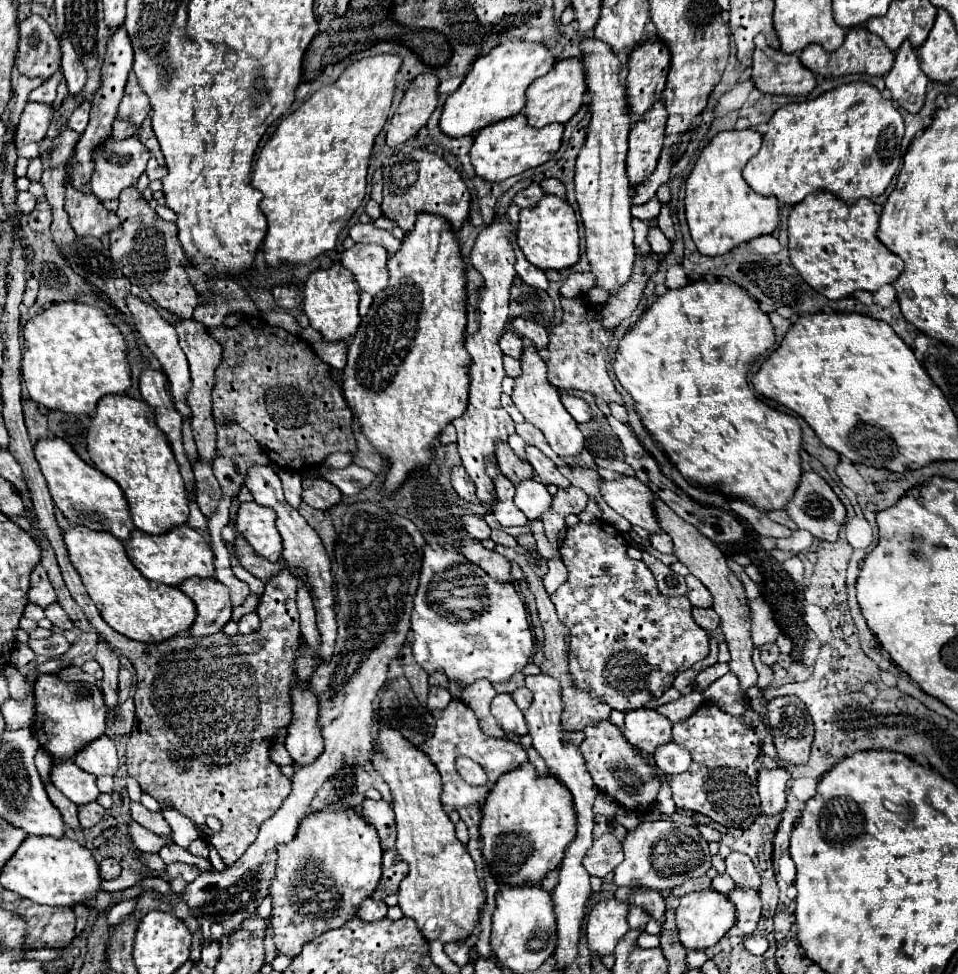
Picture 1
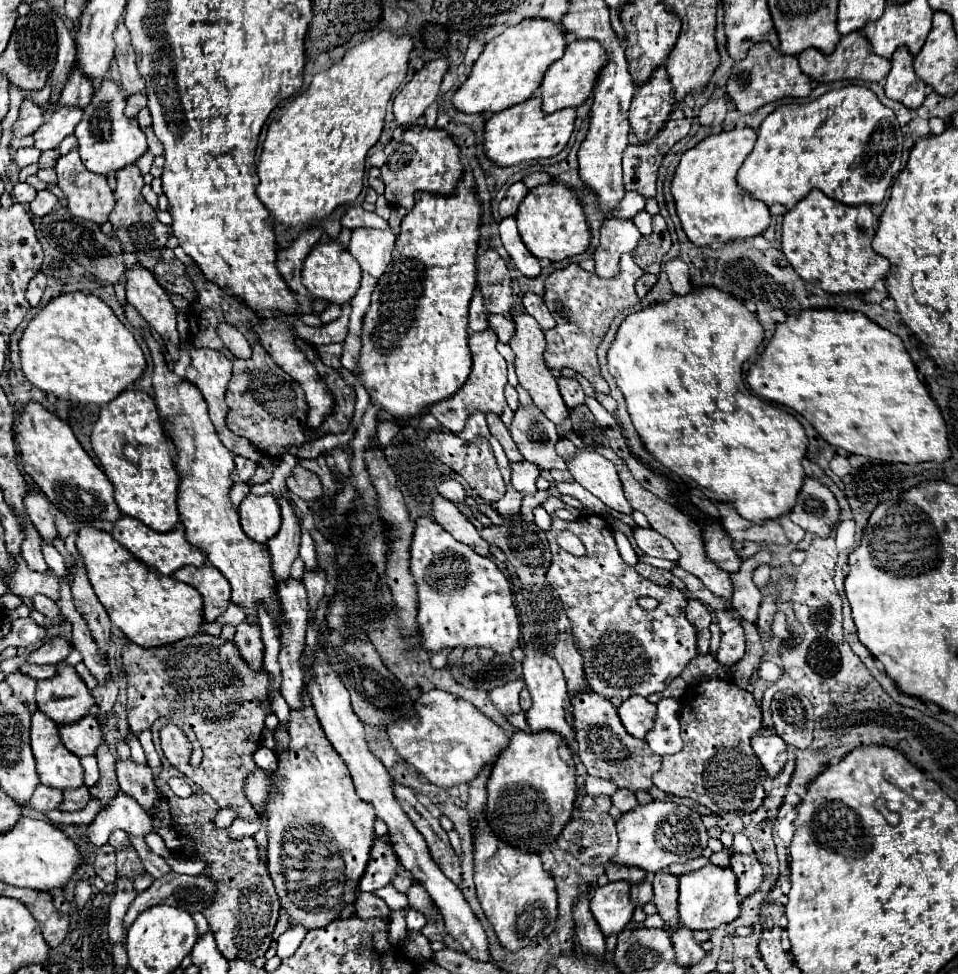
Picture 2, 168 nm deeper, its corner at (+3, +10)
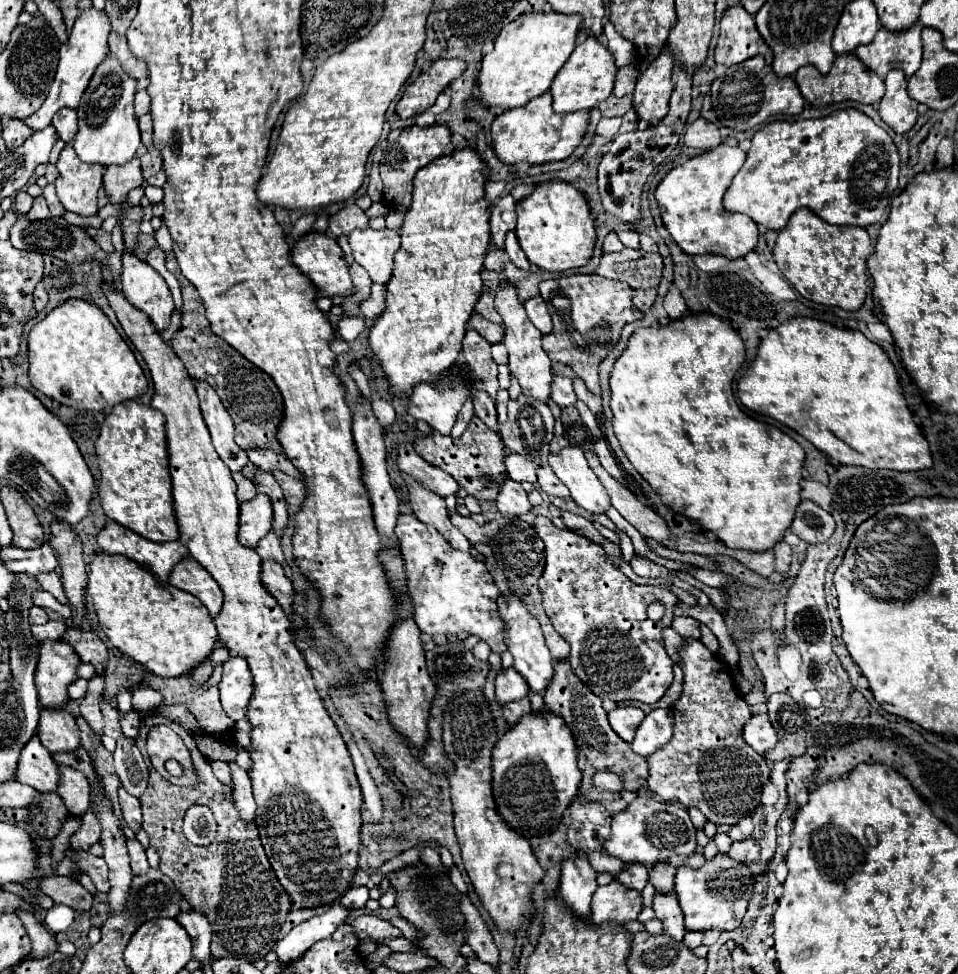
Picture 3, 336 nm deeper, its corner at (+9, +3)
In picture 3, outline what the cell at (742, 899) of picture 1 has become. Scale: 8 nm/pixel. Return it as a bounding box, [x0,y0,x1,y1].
[728,838,760,866]

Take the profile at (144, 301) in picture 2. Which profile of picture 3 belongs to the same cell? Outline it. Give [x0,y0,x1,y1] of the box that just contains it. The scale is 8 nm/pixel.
[122,252,174,332]

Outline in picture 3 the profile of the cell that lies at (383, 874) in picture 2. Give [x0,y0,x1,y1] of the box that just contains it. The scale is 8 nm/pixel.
[340,886,368,908]

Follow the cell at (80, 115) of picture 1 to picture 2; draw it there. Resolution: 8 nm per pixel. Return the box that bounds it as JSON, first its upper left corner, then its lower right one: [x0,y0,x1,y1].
[32,107,82,151]

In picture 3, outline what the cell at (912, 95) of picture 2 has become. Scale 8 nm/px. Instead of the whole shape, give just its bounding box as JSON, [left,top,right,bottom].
[878,70,918,134]

